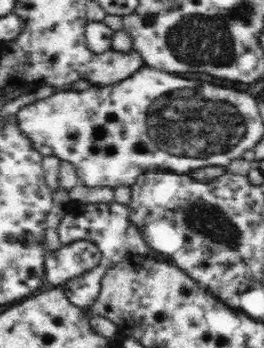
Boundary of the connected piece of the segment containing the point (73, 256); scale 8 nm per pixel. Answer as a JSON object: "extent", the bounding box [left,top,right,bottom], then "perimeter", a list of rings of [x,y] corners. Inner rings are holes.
{"extent":[44,240,101,285],"perimeter":[[[84,240],[72,241],[70,245],[63,245],[60,249],[51,251],[47,255],[44,264],[44,278],[49,284],[61,285],[69,279],[74,279],[77,275],[90,271],[91,268],[99,264],[100,260],[101,251],[99,251],[96,244]]]}

